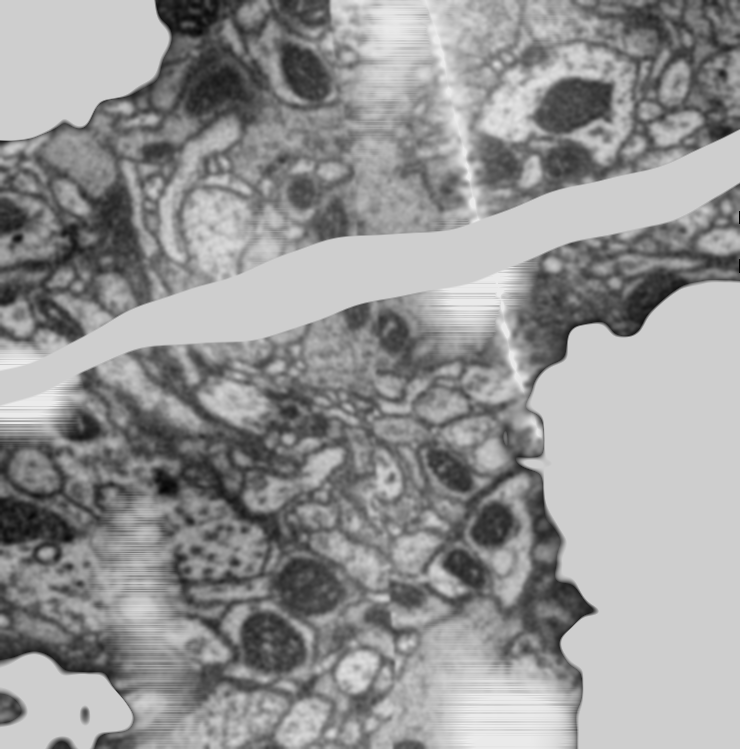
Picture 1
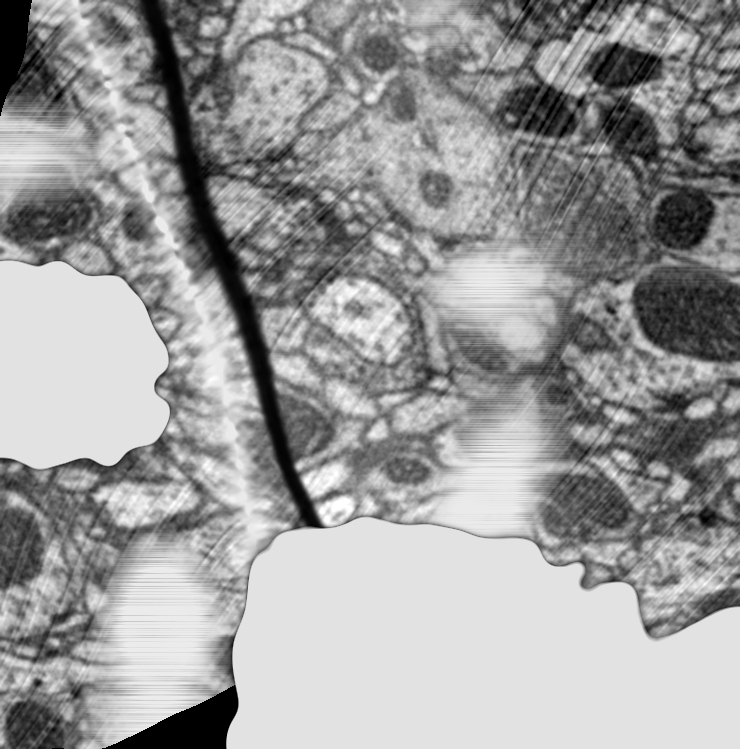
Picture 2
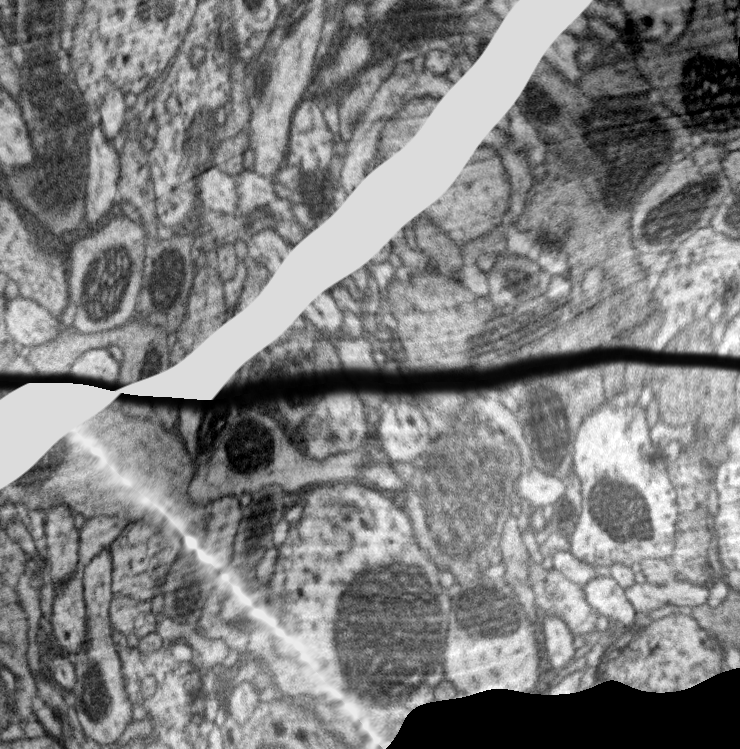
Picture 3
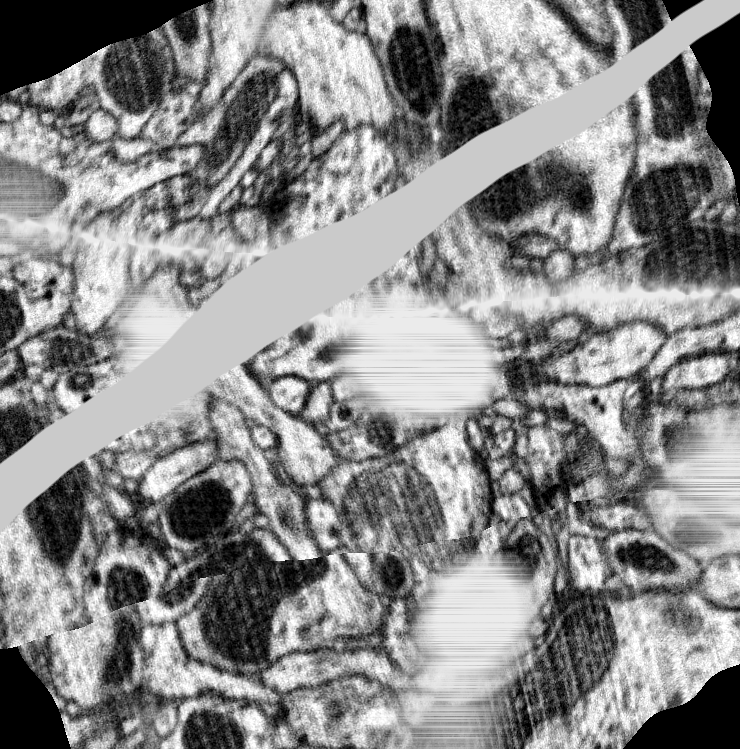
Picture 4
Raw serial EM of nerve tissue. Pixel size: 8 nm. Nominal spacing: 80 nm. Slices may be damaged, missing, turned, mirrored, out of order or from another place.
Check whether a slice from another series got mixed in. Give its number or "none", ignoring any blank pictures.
4

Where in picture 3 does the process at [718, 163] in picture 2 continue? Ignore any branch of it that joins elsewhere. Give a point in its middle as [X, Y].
[554, 596]

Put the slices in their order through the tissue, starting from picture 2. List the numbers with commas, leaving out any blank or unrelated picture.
2, 1, 3

